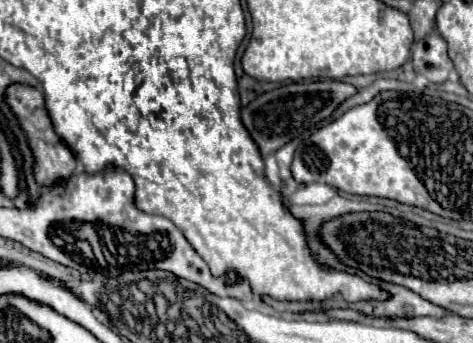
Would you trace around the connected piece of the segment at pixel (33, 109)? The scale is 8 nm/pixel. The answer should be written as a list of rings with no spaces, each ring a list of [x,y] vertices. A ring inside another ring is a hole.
[[[10,85],[6,89],[6,101],[12,107],[12,111],[16,113],[22,129],[28,135],[30,147],[32,147],[34,157],[36,157],[36,161],[34,161],[36,181],[40,185],[52,185],[52,183],[58,183],[58,181],[68,179],[72,175],[74,167],[76,167],[76,157],[68,149],[68,145],[56,135],[56,131],[52,127],[52,119],[48,115],[48,109],[44,105],[42,91],[40,89],[34,89],[34,87],[26,87],[26,85]]]

